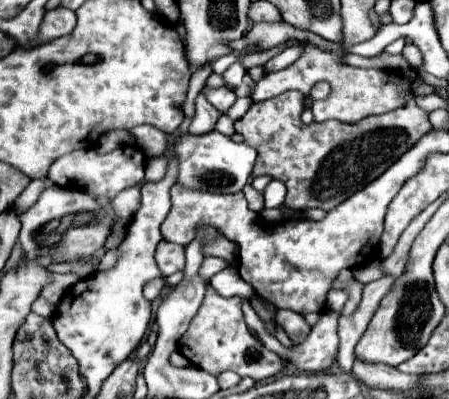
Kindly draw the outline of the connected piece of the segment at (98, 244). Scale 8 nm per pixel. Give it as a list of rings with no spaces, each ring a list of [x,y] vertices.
[[[55,184],[45,188],[39,200],[25,214],[21,214],[19,220],[19,244],[29,256],[49,258],[53,262],[71,262],[71,274],[81,278],[95,272],[97,266],[87,260],[103,248],[115,224],[115,216],[111,214],[109,206],[101,206],[91,194],[83,190],[67,190]]]

